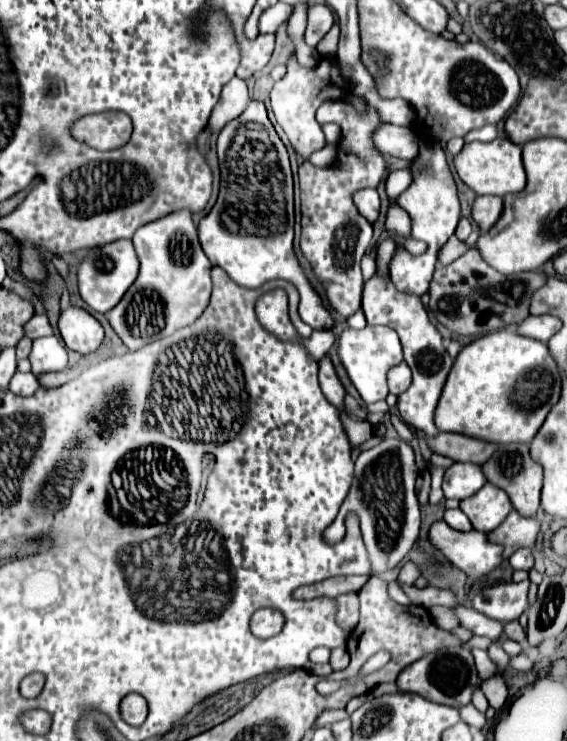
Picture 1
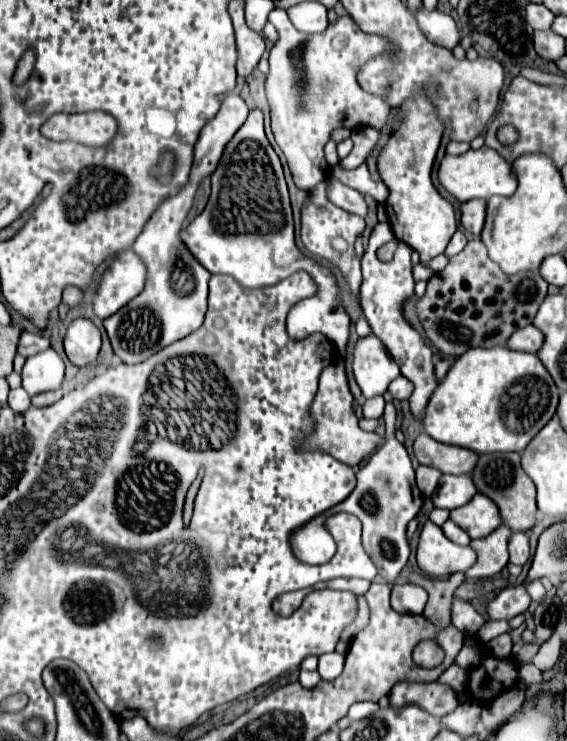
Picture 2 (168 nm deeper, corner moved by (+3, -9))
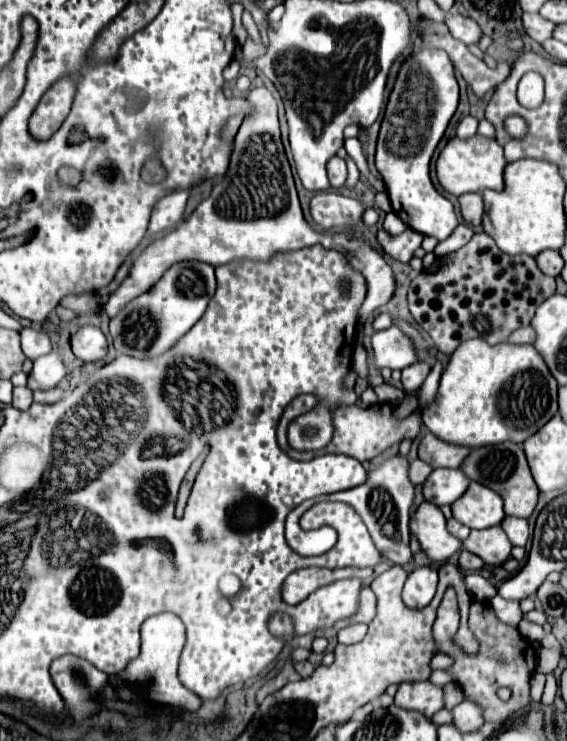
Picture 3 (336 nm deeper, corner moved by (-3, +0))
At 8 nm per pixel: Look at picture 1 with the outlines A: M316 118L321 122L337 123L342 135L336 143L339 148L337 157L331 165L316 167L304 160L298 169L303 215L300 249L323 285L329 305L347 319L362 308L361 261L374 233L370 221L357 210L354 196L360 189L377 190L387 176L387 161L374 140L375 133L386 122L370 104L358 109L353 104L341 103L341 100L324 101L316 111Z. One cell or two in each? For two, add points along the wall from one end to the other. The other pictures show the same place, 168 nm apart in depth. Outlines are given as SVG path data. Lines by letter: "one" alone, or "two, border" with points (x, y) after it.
A: one

